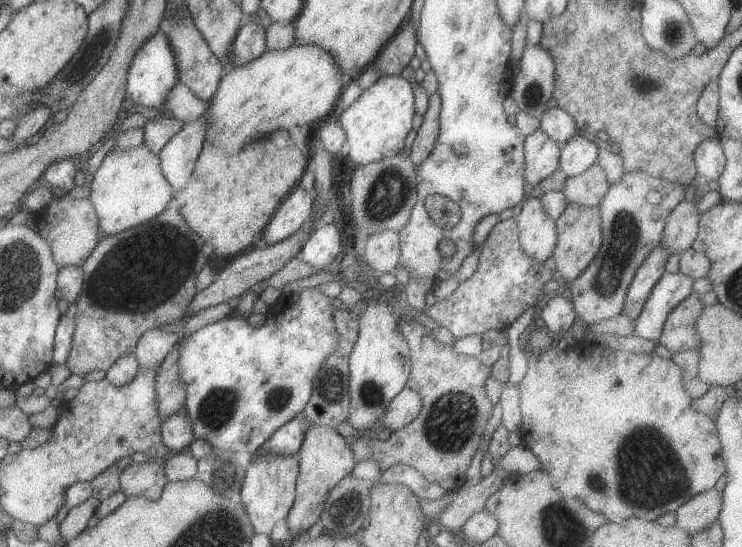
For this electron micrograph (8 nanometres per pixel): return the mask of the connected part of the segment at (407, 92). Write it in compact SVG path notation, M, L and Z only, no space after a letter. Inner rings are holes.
M401 75L380 76L375 84L363 90L352 106L340 114L340 125L350 145L350 158L357 166L365 166L403 153L406 137L413 129L415 112L413 84Z

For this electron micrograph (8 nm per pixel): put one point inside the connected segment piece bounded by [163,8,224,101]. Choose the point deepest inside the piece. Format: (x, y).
(199, 70)

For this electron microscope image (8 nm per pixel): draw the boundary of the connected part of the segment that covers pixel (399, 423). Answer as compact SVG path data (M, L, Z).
M405 387L388 406L380 428L394 431L407 426L422 411L422 398L417 391Z

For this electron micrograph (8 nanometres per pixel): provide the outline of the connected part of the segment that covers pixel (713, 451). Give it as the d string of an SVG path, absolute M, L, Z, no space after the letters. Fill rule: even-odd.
M577 342L574 346L569 346L567 350L558 350L557 347L542 349L538 356L530 356L528 360L528 372L518 385L521 393L520 407L523 417L522 430L519 431L521 438L532 452L536 450L536 456L542 460L542 470L550 476L551 484L558 493L580 501L584 500L583 504L586 504L587 508L602 514L609 523L620 525L632 518L656 521L663 515L676 513L680 506L689 502L692 497L714 489L720 477L725 474L715 420L693 408L693 400L683 386L683 373L671 359L663 360L654 352L646 355L634 355L633 353L606 350L605 348L601 350L600 346L594 342Z

